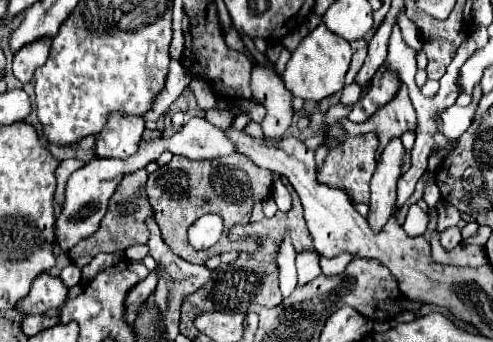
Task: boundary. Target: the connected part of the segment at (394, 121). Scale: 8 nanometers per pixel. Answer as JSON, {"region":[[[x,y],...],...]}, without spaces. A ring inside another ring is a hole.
{"region":[[[400,82],[398,94],[386,106],[382,106],[374,116],[370,116],[366,122],[362,122],[362,124],[352,122],[352,126],[350,126],[350,120],[344,118],[342,124],[344,124],[344,130],[352,136],[376,130],[380,136],[380,148],[378,148],[378,154],[380,154],[384,150],[384,146],[390,142],[390,138],[402,136],[406,130],[416,128],[416,114],[414,114],[406,84]]]}

